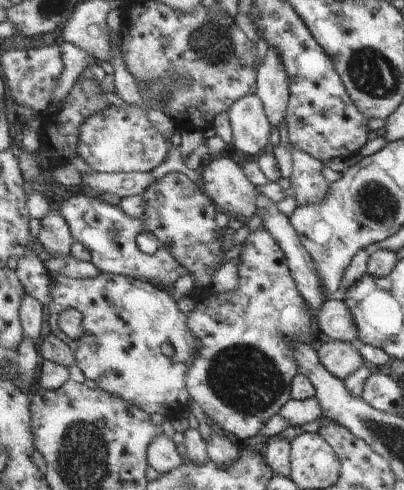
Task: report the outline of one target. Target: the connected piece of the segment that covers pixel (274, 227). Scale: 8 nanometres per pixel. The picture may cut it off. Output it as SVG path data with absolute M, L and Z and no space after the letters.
M259 194L259 214L257 214L257 216L263 218L263 228L267 228L267 230L275 236L275 240L279 240L279 246L281 246L283 252L287 254L291 272L293 272L293 276L295 276L295 280L297 280L297 284L299 284L299 290L303 292L305 300L311 304L311 308L313 308L315 312L321 312L323 306L325 306L327 300L329 300L327 284L325 284L325 278L321 278L319 268L317 268L317 262L315 262L313 256L309 254L307 246L301 242L301 236L299 236L297 230L293 228L291 220L289 220L287 216L283 216L283 214L277 210L275 202L273 202L271 198L267 198L265 194Z

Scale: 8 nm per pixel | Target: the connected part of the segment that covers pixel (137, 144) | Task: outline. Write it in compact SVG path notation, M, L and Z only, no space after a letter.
M113 106L107 112L101 112L83 124L81 140L81 158L99 174L151 172L163 164L169 146L173 146L153 128L141 106Z

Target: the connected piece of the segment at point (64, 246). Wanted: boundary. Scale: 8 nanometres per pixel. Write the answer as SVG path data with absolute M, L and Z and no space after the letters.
M49 210L49 214L41 220L41 236L37 240L47 252L47 256L53 256L53 258L69 256L75 244L71 224L57 210Z

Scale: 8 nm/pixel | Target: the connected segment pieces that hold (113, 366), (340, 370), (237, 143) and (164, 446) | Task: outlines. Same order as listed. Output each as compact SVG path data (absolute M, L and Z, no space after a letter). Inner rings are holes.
M53 274L53 296L55 302L47 308L51 316L49 326L55 336L59 336L63 342L67 342L75 356L77 356L77 368L83 372L85 378L91 378L99 390L107 390L115 396L125 398L133 406L143 408L149 414L163 414L169 420L179 420L181 416L187 416L189 404L193 400L189 388L187 388L187 372L191 362L197 358L197 352L201 348L201 340L189 330L189 318L177 308L177 302L173 300L171 292L155 286L147 280L137 280L129 276L117 276L117 274L101 274L95 280L75 280L69 276ZM61 310L77 310L83 316L83 328L85 334L81 340L71 340L67 334L63 334L57 328L55 314ZM163 344L175 346L175 358L167 358L161 352Z
M337 340L321 342L317 344L317 352L321 356L323 366L345 382L365 364L365 358L359 354L357 346L351 342L337 342Z
M259 94L239 100L231 110L229 118L233 124L233 146L247 156L259 156L271 148L271 120Z
M165 434L159 436L151 446L149 446L149 464L159 472L159 474L171 474L173 470L181 468L187 462L187 456L181 446L177 446L171 438Z

